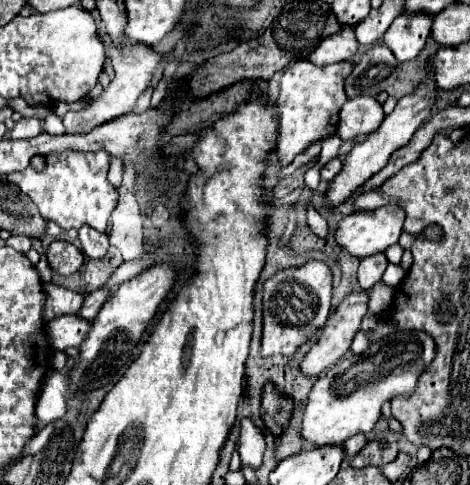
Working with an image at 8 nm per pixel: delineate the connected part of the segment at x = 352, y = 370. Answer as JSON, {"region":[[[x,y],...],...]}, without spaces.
{"region":[[[392,332],[392,336],[386,336],[382,342],[376,340],[376,344],[370,344],[362,354],[342,358],[328,372],[324,372],[324,376],[320,376],[318,382],[312,386],[300,430],[302,438],[312,442],[314,446],[326,446],[326,444],[342,444],[344,440],[348,440],[358,432],[368,434],[380,420],[382,406],[386,402],[390,402],[394,396],[412,396],[412,390],[416,390],[424,366],[430,364],[434,356],[436,356],[436,342],[432,340],[432,336],[428,336],[428,332]]]}

